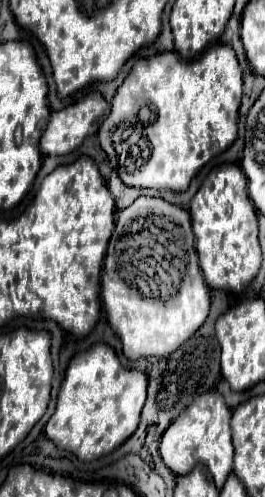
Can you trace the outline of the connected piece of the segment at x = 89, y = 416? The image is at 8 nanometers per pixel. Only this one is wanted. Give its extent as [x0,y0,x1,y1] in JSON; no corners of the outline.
[45,344,147,460]

